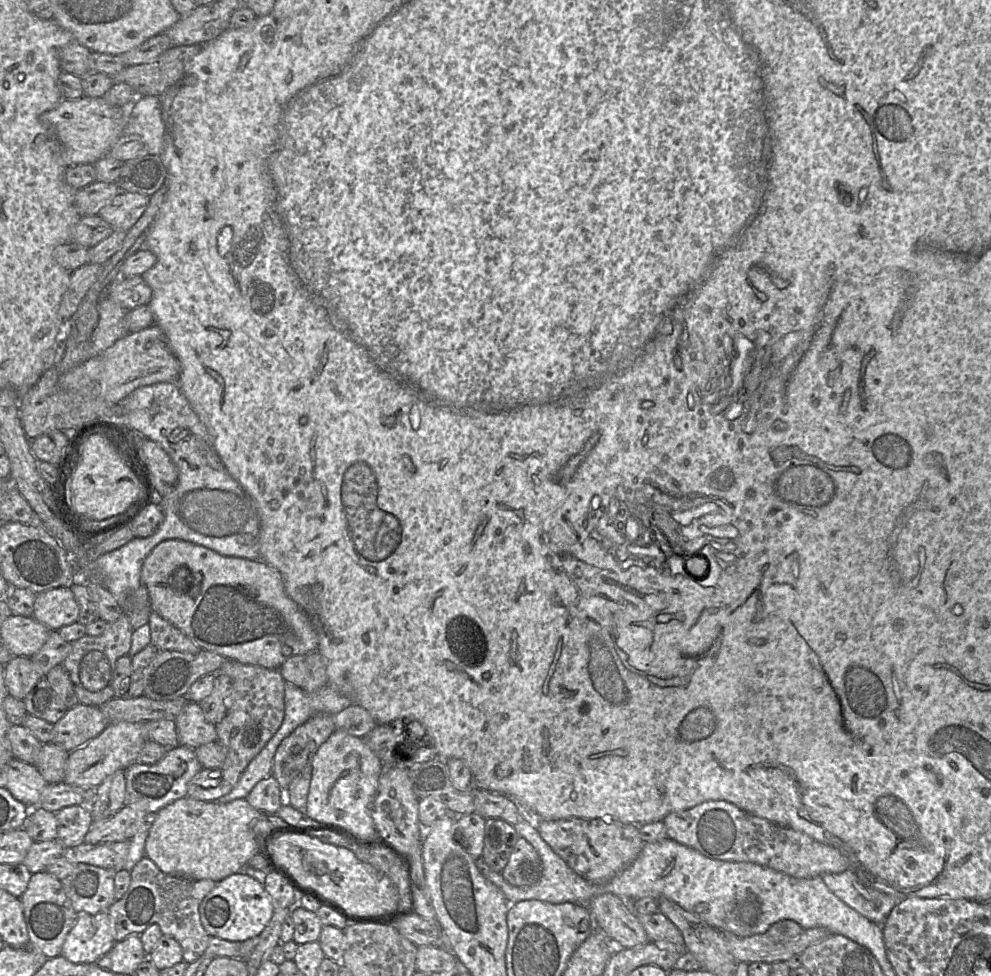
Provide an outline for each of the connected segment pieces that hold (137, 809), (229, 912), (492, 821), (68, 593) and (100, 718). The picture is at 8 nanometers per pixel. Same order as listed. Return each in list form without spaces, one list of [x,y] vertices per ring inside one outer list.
[[[127,802],[107,820],[92,821],[84,837],[84,843],[97,845],[129,841],[145,823],[149,822],[150,817],[140,803]]]
[[[237,872],[221,880],[203,898],[199,915],[203,928],[209,936],[243,942],[258,937],[274,913],[270,895],[256,879]]]
[[[487,818],[485,822],[482,858],[494,872],[501,873],[518,840],[514,826],[499,818]]]
[[[69,586],[36,594],[32,617],[50,630],[77,622],[79,606]]]
[[[78,703],[53,725],[51,743],[70,752],[98,736],[108,724],[99,706]]]

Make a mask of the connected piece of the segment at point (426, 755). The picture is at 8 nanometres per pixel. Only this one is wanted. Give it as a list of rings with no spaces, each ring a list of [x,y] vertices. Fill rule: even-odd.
[[[413,720],[408,731],[405,731],[405,724],[376,725],[362,737],[380,759],[382,766],[409,769],[438,757],[433,740],[423,726]],[[410,731],[414,732],[414,738],[410,737]]]

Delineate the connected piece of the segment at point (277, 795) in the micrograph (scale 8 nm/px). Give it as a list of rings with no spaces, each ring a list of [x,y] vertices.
[[[274,776],[259,781],[250,791],[246,800],[256,810],[266,814],[276,814],[284,804],[286,796]]]

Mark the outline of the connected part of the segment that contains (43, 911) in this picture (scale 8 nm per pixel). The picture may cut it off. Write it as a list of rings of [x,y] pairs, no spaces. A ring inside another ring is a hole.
[[[46,871],[31,874],[27,889],[21,895],[20,901],[30,944],[48,959],[60,956],[65,938],[77,918],[77,913],[66,896],[61,881]]]

